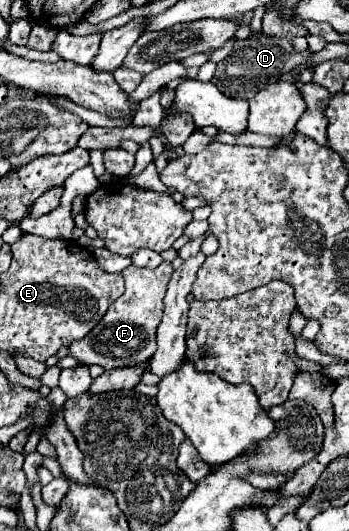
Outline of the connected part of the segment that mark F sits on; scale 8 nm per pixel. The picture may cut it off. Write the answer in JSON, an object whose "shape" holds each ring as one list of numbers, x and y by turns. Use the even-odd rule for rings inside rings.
{"shape":[[163,262,159,268,137,268,129,266,121,274,125,278,125,294,117,298,103,320,81,340,75,340,69,346,69,354,77,358,81,364,99,364,105,370,121,368,121,366,135,366,141,362,147,362,157,344,155,344,155,330,161,322,163,312,163,296,167,290,167,282,173,268,171,262]]}

